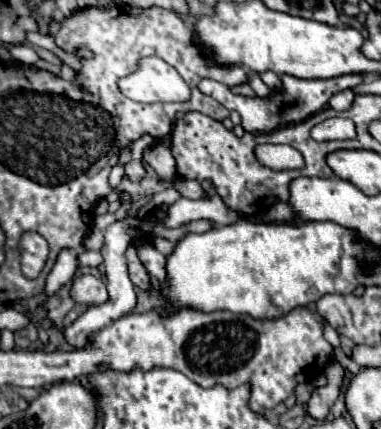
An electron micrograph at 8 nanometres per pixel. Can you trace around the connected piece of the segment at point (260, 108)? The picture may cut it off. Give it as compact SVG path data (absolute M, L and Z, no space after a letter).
M282 76L282 90L270 92L270 96L266 96L266 98L260 98L260 96L248 98L248 96L232 94L226 84L208 80L208 78L200 80L198 88L206 96L212 96L214 100L218 100L228 110L236 110L242 116L242 128L246 132L272 132L278 126L288 126L288 124L306 120L308 116L322 110L322 106L330 100L330 96L334 96L336 92L354 88L356 84L360 84L360 80L364 80L364 76L338 76L332 80L300 80L294 76Z

